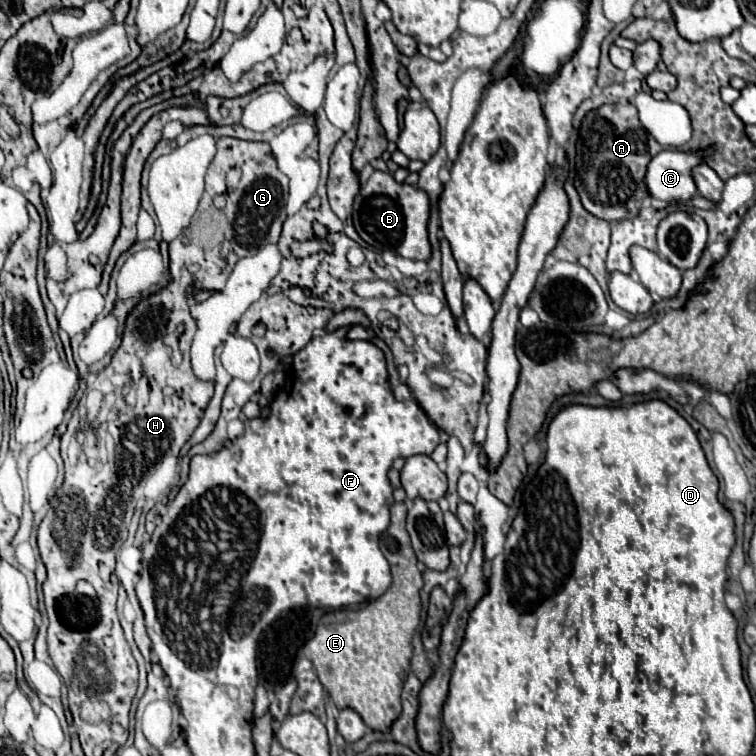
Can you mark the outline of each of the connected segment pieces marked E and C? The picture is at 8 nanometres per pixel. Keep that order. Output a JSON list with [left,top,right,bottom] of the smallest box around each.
[[303,502,423,730],[645,150,711,202]]

